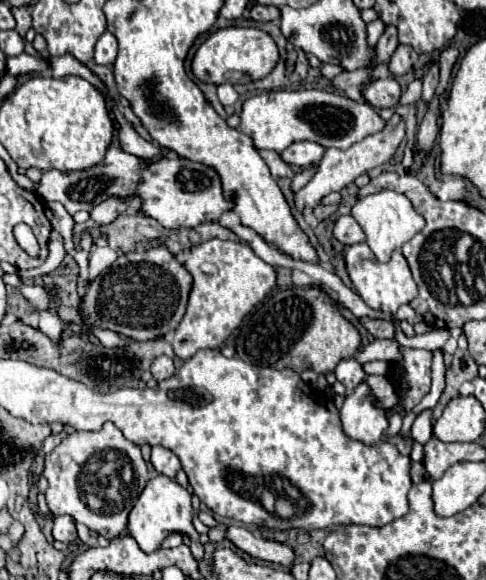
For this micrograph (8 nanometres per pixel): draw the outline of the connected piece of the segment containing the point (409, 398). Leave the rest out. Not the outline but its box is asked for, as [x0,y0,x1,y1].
[393,349,431,409]

